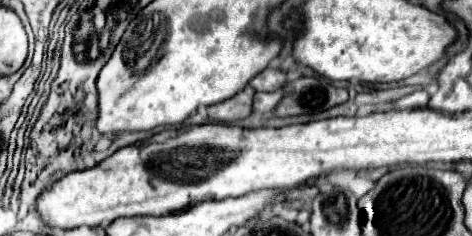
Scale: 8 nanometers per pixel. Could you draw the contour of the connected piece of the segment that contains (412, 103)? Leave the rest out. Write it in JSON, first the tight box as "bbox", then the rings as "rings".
{"bbox":[393,90,429,110],"rings":[[[417,90],[417,92],[413,92],[409,96],[403,96],[397,102],[393,102],[393,108],[397,108],[397,110],[403,110],[403,108],[425,108],[427,102],[429,102],[427,90]]]}

